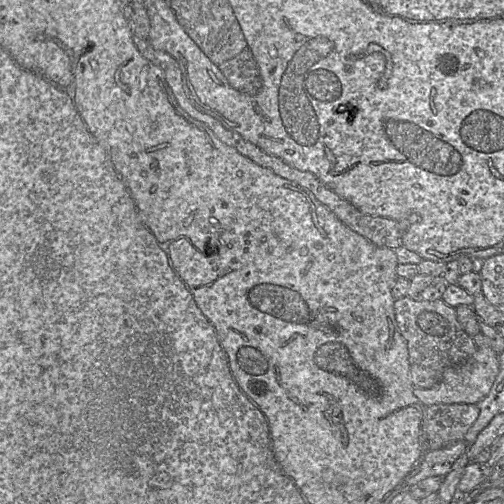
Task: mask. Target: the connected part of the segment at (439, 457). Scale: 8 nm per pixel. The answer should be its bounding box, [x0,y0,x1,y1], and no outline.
[408,440,469,487]

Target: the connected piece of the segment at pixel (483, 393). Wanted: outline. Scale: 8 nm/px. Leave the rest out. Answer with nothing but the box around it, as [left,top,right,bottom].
[413,346,499,407]

